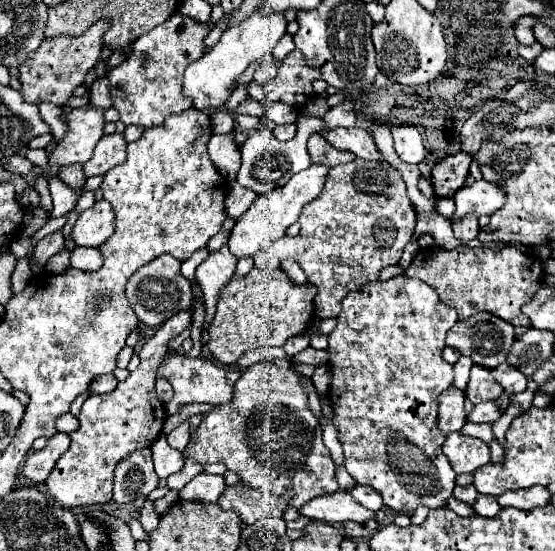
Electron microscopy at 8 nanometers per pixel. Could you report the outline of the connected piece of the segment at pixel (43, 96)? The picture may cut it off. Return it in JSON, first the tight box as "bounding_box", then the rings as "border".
{"bounding_box":[20,18,110,106],"border":[[[108,18],[96,20],[88,30],[80,36],[62,34],[50,40],[44,40],[38,50],[20,66],[20,84],[22,84],[22,96],[24,100],[38,104],[38,102],[52,102],[56,106],[64,106],[68,98],[72,96],[72,90],[80,84],[84,84],[86,72],[100,60],[102,46],[104,46],[104,34],[110,26]]]}

